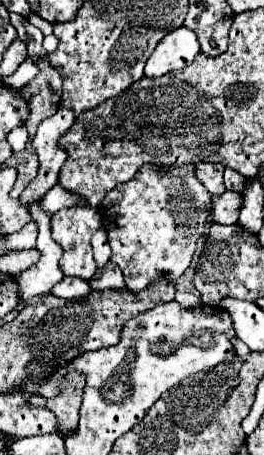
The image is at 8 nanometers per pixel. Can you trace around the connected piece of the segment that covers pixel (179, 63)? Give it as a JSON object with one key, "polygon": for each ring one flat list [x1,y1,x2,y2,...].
{"polygon":[[188,27,174,29,166,37,162,37,154,53,148,57,144,75,160,77,164,73,184,69,194,61,198,53,200,53,200,43,196,39,196,33,188,31]]}

